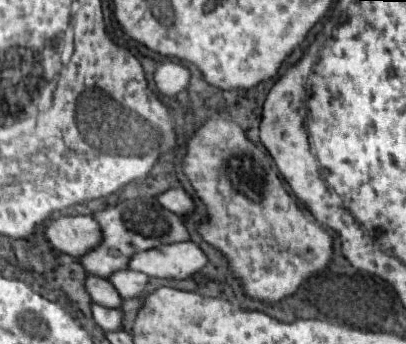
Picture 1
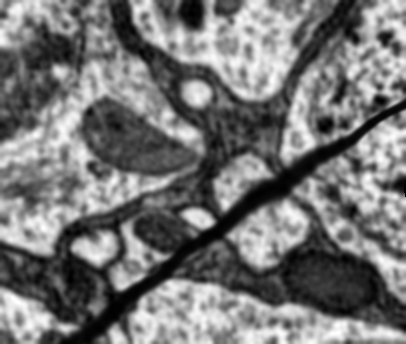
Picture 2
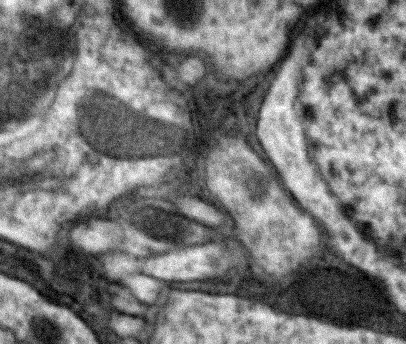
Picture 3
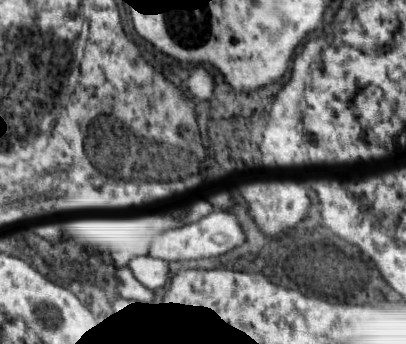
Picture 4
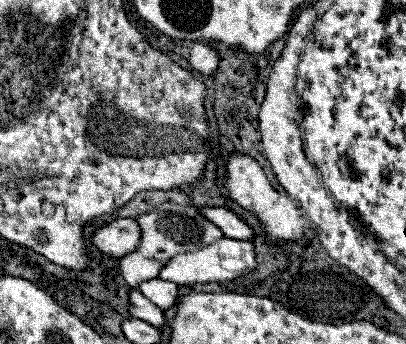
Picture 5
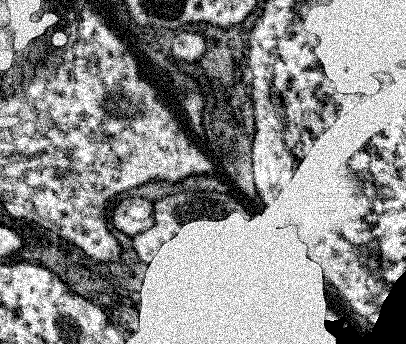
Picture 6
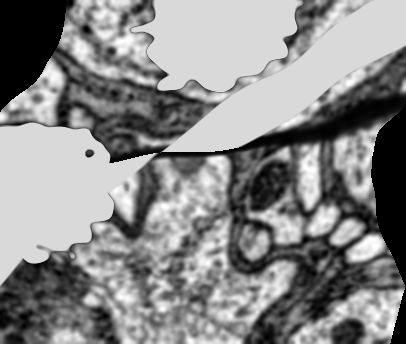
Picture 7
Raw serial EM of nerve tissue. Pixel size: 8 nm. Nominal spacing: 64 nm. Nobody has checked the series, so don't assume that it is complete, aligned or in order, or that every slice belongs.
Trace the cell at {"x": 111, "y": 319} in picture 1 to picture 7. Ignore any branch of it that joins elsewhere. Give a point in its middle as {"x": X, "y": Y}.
{"x": 373, "y": 244}

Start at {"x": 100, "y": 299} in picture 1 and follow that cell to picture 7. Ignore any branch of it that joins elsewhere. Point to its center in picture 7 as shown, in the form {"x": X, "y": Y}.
{"x": 349, "y": 230}

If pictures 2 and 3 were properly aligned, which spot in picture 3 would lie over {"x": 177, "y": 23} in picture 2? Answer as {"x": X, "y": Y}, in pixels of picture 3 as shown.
{"x": 168, "y": 14}

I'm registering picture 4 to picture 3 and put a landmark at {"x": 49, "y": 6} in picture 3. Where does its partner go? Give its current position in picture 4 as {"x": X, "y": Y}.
{"x": 52, "y": 22}

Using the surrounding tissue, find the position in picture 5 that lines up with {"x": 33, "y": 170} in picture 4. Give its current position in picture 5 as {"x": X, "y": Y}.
{"x": 30, "y": 149}

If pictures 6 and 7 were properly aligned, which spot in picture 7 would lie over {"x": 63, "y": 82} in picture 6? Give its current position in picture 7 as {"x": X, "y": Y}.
{"x": 117, "y": 289}

